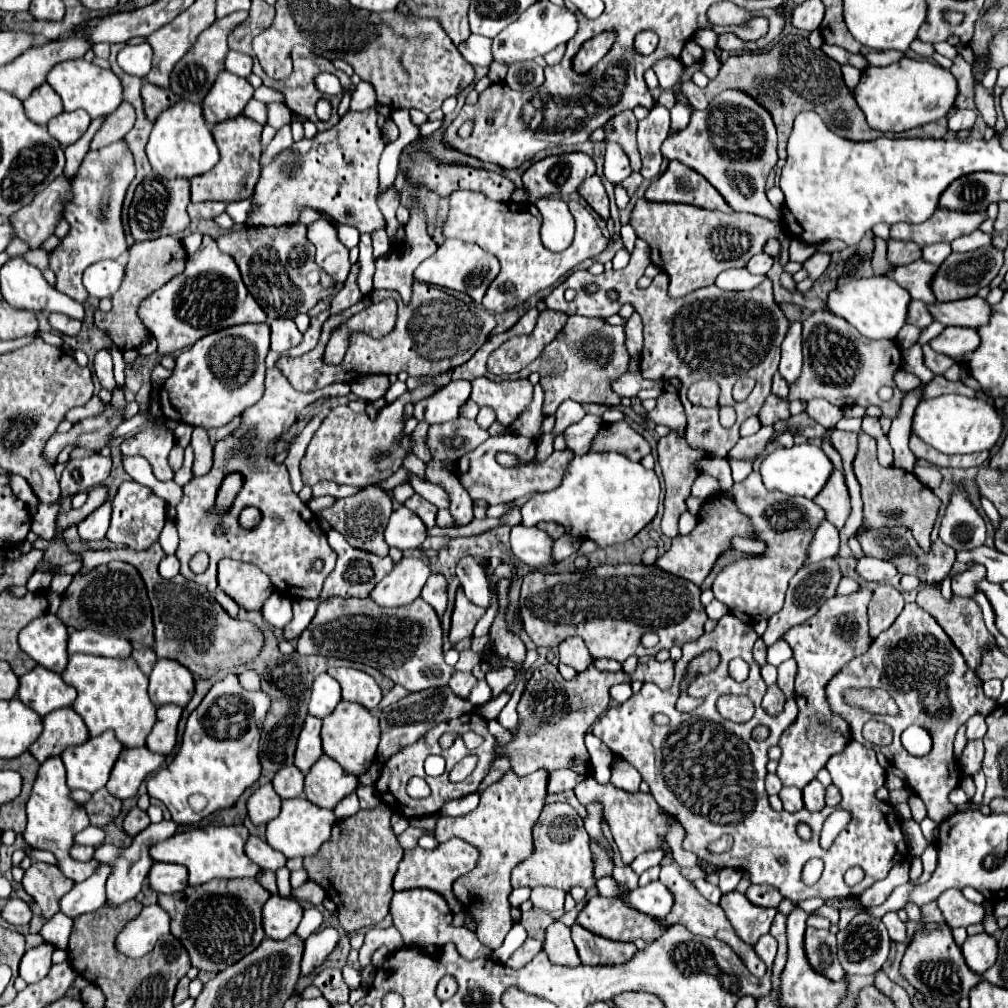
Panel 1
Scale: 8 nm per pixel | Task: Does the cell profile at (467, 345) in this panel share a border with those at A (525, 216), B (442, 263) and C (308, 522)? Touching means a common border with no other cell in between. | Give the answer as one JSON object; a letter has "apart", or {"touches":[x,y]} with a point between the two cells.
{"A":{"touches":[486,309]},"B":{"touches":[429,283]},"C":{"touches":[290,382]}}

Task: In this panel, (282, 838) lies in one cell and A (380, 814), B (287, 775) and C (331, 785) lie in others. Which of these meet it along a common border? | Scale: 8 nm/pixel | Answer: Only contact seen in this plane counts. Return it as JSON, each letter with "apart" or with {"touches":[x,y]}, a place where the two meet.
{"A":{"touches":[323,843]},"B":{"touches":[292,798]},"C":{"touches":[316,805]}}

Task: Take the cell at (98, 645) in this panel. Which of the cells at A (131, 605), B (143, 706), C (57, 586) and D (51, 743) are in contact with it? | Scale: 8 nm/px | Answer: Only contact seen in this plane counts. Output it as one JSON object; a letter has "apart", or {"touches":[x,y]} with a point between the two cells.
{"A":{"touches":[105,634]},"B":{"touches":[100,655]},"C":"apart","D":"apart"}

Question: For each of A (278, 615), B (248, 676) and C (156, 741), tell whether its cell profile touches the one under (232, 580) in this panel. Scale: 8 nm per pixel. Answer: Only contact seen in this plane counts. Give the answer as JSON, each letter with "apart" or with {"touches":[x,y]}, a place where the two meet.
{"A":{"touches":[266,599]},"B":"apart","C":"apart"}

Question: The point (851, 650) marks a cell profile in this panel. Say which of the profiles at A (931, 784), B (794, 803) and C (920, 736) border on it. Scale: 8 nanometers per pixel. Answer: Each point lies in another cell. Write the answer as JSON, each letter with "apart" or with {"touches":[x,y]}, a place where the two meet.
{"A":{"touches":[829,682]},"B":{"touches":[793,786]},"C":"apart"}

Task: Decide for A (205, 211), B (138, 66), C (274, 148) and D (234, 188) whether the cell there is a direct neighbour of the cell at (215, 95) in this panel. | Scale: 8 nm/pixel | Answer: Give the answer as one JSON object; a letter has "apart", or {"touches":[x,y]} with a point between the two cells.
{"A":"apart","B":"apart","C":"apart","D":{"touches":[226,119]}}

